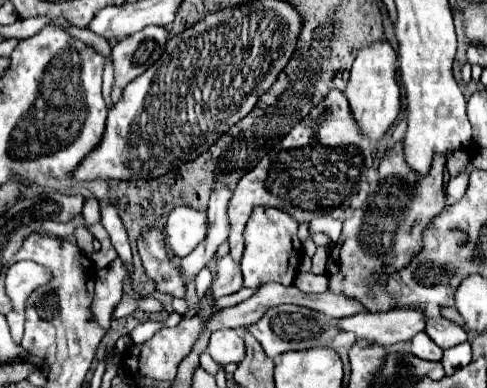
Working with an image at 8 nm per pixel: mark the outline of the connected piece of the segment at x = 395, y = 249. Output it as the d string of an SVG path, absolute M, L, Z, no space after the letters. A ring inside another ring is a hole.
M397 143L381 161L379 165L379 185L377 189L367 197L365 207L353 211L353 215L349 219L343 221L343 231L341 231L341 239L337 245L329 247L329 263L327 263L327 277L331 281L329 289L335 293L345 293L349 297L359 299L371 313L377 311L389 311L393 309L393 299L381 291L381 287L373 285L369 281L369 277L377 271L397 271L401 267L405 267L409 263L409 259L413 255L417 255L417 251L421 251L421 233L423 227L429 225L429 221L439 215L439 211L445 207L445 187L443 187L443 171L445 171L445 159L437 157L433 161L433 167L429 171L427 177L417 177L403 159L403 149L401 143ZM361 283L371 283L371 295L361 295Z

